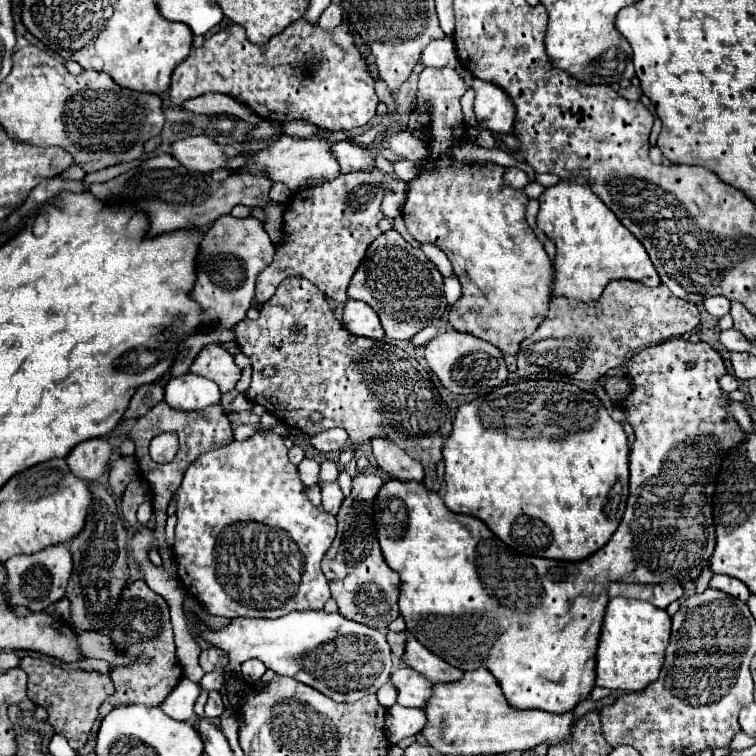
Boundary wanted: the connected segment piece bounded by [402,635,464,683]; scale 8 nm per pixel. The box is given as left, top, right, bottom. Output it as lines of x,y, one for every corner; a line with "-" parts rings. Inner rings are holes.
408,635
406,653
404,653
402,659
408,667
416,669
418,673
422,673
432,683
452,683
452,681
462,679
462,675
464,675
464,671
460,671
460,669
448,665
446,661
442,661
440,657
430,653
426,647
422,647
410,635

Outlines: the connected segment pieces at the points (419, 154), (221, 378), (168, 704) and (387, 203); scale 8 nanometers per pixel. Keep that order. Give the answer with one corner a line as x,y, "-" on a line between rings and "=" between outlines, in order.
392,133
392,135
388,135
388,147
394,153
404,155
406,159
410,159
414,163
422,163
422,161
426,161
426,157
430,157
428,143
414,137
412,133
=
220,345
204,347
194,359
190,371
216,381
222,393
232,391
240,379
240,369
234,363
234,357
=
184,677
160,707
168,717
174,717
176,721
194,721
196,715
192,707
198,695
200,695
200,685
=
386,175
386,181
388,181
388,185
386,185
388,189
386,189
386,197
382,201
382,213
384,213
384,217
394,219
402,213
402,205
406,201
408,187
404,181
396,181
390,175

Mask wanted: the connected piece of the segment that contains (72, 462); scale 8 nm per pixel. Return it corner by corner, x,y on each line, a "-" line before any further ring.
88,439
78,443
70,451
70,455
66,457
66,463
76,477
84,481
96,481
108,467
110,453
112,449
106,439

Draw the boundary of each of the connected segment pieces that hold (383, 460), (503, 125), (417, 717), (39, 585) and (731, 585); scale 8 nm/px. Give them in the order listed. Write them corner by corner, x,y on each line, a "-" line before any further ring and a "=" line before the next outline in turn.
374,437
372,441
372,451
378,461
378,467
388,473
392,479
400,481
422,481
424,479
424,469
418,461
414,461
402,447
394,445
386,437
=
474,77
472,89
476,91
474,115
476,115
478,125
474,129
466,129
468,141
476,141
482,129
512,133
516,109
512,105
510,97
500,87
496,87
494,83
480,81
476,77
=
399,704
393,705
387,711
385,729
391,744
397,744
404,737
418,735
426,725
426,713
418,707
404,707
=
62,543
62,545
46,547
34,555
10,557
4,563
4,567
8,573
8,583
2,587
6,603
12,607
26,607
32,613
40,613
48,605
56,603
64,597
64,589
66,589
70,573
72,573
72,557
70,557
68,547
=
714,575
714,579
710,581
710,587
718,589
718,591
724,591
728,595
734,595
740,601
746,601
750,597
750,589
742,581
734,579
734,577
728,577
728,575

